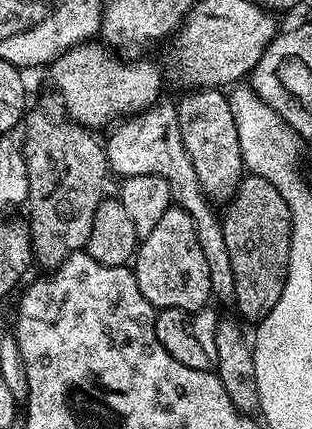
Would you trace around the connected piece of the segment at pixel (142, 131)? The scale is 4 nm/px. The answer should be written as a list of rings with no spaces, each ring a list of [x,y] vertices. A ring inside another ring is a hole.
[[[156,104],[143,110],[142,113],[124,120],[123,125],[108,141],[107,164],[112,174],[119,173],[120,178],[133,175],[153,175],[165,179],[171,192],[172,202],[185,210],[195,224],[195,230],[201,243],[201,251],[205,255],[205,263],[209,263],[209,279],[211,295],[217,302],[228,307],[235,303],[235,284],[233,283],[233,263],[229,263],[229,251],[225,251],[223,223],[211,211],[208,194],[204,193],[203,185],[193,171],[193,163],[185,151],[185,143],[181,143],[181,127],[179,126],[179,110],[174,104]]]

